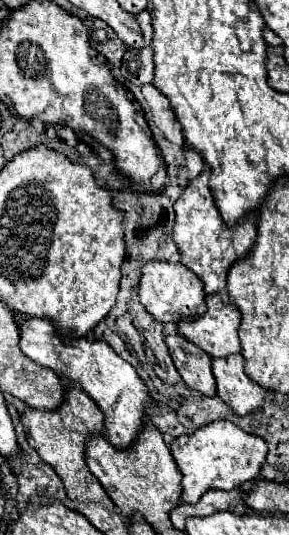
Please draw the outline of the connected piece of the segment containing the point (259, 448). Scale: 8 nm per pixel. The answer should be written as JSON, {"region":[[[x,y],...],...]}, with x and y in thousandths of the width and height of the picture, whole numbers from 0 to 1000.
{"region":[[[723,791],[723,798],[696,798],[696,806],[612,817],[585,839],[633,884],[626,933],[640,940],[682,940],[689,929],[723,914],[799,918],[841,903],[889,895],[924,854],[924,832],[910,828],[910,821],[834,806],[806,791]]]}

